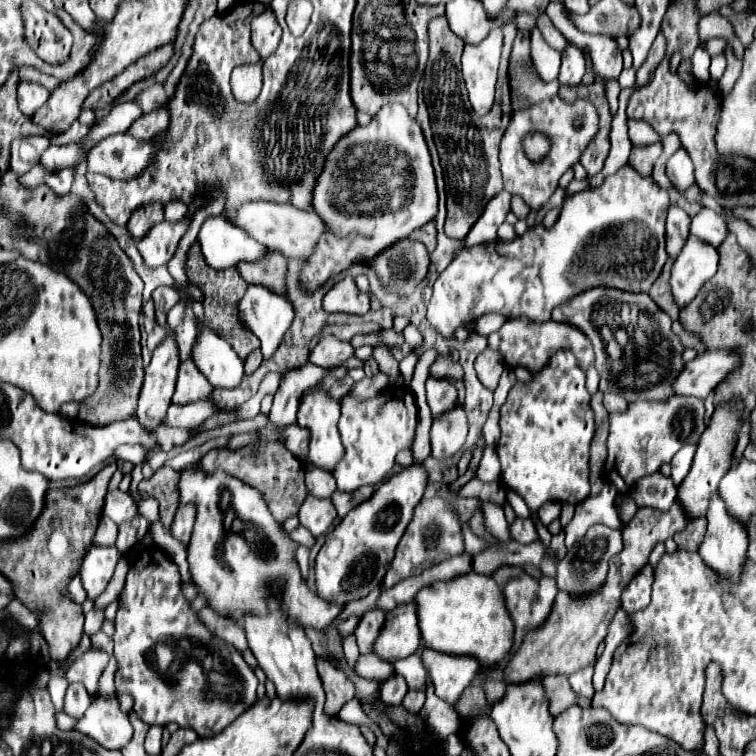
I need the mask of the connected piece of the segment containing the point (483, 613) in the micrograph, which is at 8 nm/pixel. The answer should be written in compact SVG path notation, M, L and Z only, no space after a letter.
M469 573L451 581L437 581L419 591L419 627L423 627L423 643L439 653L475 657L481 667L493 667L509 655L513 647L515 625L505 607L505 595L493 577Z

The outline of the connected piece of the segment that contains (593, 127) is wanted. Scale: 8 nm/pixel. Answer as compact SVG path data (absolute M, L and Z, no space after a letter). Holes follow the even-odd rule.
M553 97L553 99L541 101L537 107L531 107L529 111L515 113L503 135L501 155L499 155L505 191L511 195L519 195L531 209L541 209L549 201L549 197L555 193L559 177L579 161L581 153L585 151L585 147L589 145L589 141L595 137L597 131L599 131L599 115L597 115L597 109L587 99L565 103L561 97ZM577 115L583 117L583 127L579 131L571 127ZM531 129L549 133L551 153L547 155L547 161L543 159L541 163L531 163L529 159L525 159L521 143L523 143L523 135L527 135Z

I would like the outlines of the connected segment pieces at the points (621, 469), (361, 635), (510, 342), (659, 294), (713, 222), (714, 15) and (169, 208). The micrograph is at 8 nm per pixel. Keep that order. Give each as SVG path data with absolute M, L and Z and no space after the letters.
M673 397L663 403L633 401L625 413L611 413L609 457L605 461L607 479L619 493L629 493L641 477L659 473L661 465L669 463L683 445L699 441L699 435L705 431L703 413L703 401L695 397Z
M369 611L359 627L355 629L355 637L357 637L357 645L359 645L359 651L361 655L367 655L367 653L373 653L373 645L375 645L375 639L379 637L379 631L385 623L385 615L383 611Z
M527 317L507 319L499 331L489 335L489 347L501 351L505 361L511 367L521 365L529 371L537 371L539 367L543 367L543 363L547 363L547 355L551 355L551 351L555 351L555 347L571 347L571 351L575 351L575 357L579 359L583 369L587 369L591 365L591 361L595 359L591 341L577 327L571 327L567 323L555 323L555 321L537 323L537 321L529 321Z
M669 259L669 261L665 263L665 267L663 267L663 271L661 271L661 275L659 275L659 279L657 279L657 283L651 287L649 295L651 295L651 299L653 299L659 307L663 307L663 311L667 311L667 313L671 315L671 319L675 321L675 319L679 319L679 311L681 311L681 309L679 309L679 305L675 303L673 293L671 293L671 285L669 285L671 265L673 265L673 259Z
M701 209L701 213L695 215L691 221L691 233L707 239L707 243L713 243L713 247L719 247L729 231L725 219L717 211Z
M711 11L699 21L699 37L711 39L711 37L723 37L729 43L734 54L741 59L744 48L741 41L735 36L731 23L727 17L723 17L719 11Z
M169 201L165 203L165 219L167 221L179 221L187 213L187 205L183 201Z

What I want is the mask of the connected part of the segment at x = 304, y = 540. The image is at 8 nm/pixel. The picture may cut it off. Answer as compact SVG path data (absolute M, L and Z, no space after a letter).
M299 525L295 531L291 531L289 533L289 537L297 543L297 545L305 545L305 547L313 547L313 543L315 543L315 539L309 535L309 531L303 527L303 525Z

